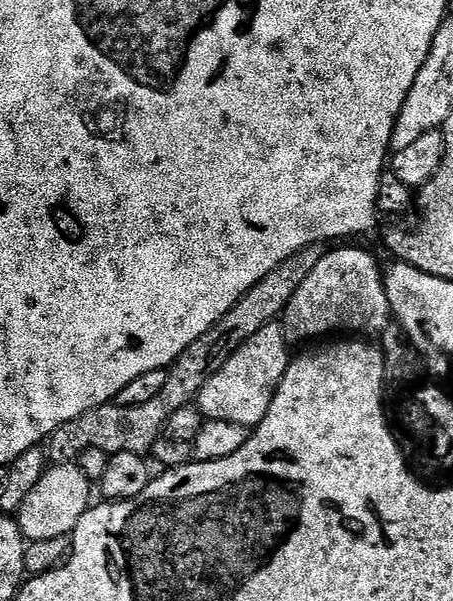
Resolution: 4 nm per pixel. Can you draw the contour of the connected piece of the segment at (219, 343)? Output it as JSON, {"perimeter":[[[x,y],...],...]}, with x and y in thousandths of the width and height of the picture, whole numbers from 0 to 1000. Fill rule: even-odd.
{"perimeter":[[[715,408],[680,409],[651,419],[651,426],[625,433],[616,446],[581,459],[581,466],[572,466],[563,479],[547,483],[514,507],[501,526],[486,529],[455,556],[439,559],[430,572],[415,576],[382,601],[382,607],[371,611],[369,641],[340,662],[325,666],[325,672],[221,676],[130,710],[104,730],[110,770],[168,770],[192,745],[219,745],[241,757],[263,752],[327,757],[338,740],[362,724],[369,699],[377,699],[377,692],[386,692],[395,679],[428,674],[437,652],[457,639],[457,632],[466,632],[466,626],[475,626],[475,619],[483,619],[483,612],[492,612],[492,606],[501,606],[510,592],[519,592],[530,576],[545,572],[545,566],[554,566],[554,559],[572,552],[572,546],[614,534],[627,524],[642,493],[651,493],[651,486],[660,486],[660,473],[669,473],[669,466],[678,466],[678,459],[695,453],[695,439],[713,433],[717,421],[722,416]]]}

